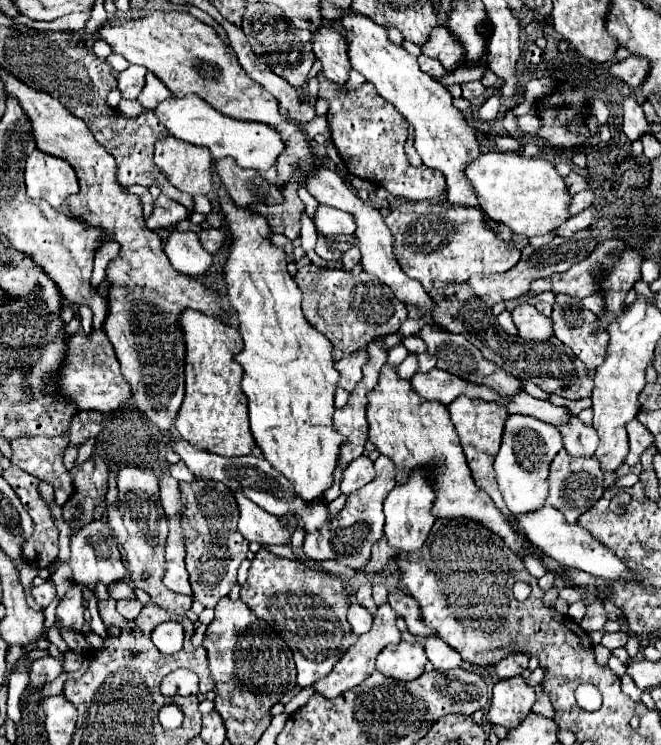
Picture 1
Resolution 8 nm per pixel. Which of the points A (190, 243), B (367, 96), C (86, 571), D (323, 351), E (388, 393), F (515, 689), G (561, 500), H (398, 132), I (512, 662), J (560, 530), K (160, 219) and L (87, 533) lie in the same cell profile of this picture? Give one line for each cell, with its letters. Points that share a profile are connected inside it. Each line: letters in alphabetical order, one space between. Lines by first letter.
A
B H
C L
D
E
F
G
I
J
K

